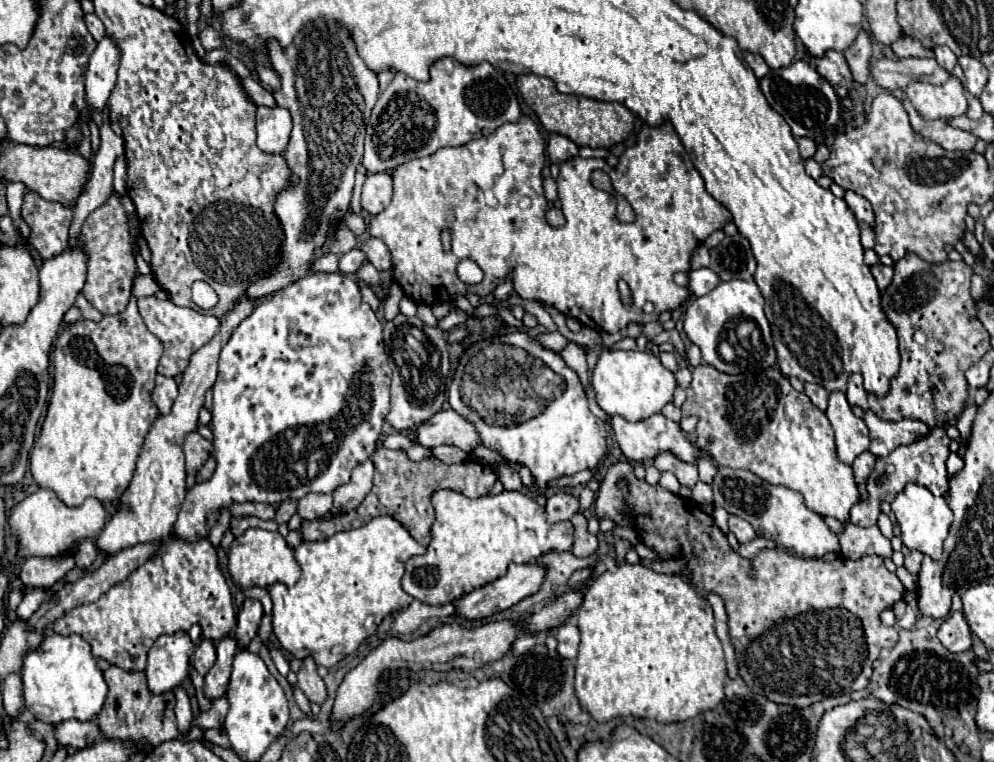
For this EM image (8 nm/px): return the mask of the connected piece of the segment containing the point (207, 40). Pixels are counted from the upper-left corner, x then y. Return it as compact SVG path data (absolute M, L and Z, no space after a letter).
M205 27L199 33L199 39L201 39L201 45L205 47L205 51L213 51L213 49L221 47L221 37L219 37L219 33L213 27Z

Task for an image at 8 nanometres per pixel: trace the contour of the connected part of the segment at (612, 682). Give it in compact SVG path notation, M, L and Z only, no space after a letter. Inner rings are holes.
M623 563L617 567L617 571L605 571L599 575L591 585L589 591L585 593L585 601L577 611L577 627L581 631L581 643L579 643L579 655L575 659L575 695L581 703L581 709L587 711L597 723L607 723L615 717L635 717L635 719L657 719L661 723L677 723L677 721L687 721L691 717L697 717L703 711L711 711L719 705L723 699L723 687L727 681L727 671L725 671L725 657L723 657L723 647L721 641L715 635L715 617L713 609L707 599L699 597L697 591L681 577L677 575L661 575L655 573L641 563L629 565Z

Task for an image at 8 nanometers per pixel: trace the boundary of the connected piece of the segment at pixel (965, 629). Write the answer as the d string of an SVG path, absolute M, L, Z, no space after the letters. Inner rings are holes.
M961 611L951 613L943 621L943 625L937 631L937 637L943 643L943 647L947 647L951 653L963 653L971 649L971 631Z

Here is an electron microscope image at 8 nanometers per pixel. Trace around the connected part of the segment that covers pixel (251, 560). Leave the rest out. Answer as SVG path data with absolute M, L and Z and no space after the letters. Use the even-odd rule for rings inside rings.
M247 529L241 537L237 537L231 543L229 549L229 573L239 589L249 589L249 587L265 587L271 583L285 583L285 585L295 585L301 567L297 565L293 557L293 549L287 547L287 541L277 533L277 531L265 531L265 529Z

